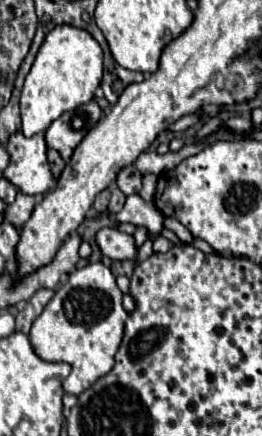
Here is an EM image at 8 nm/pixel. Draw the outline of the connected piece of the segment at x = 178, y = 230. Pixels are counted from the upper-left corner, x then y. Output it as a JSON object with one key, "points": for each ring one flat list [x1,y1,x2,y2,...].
{"points":[[166,218,166,220,164,220,164,228,172,230,172,232,182,240,182,242,186,242,186,244,192,242,192,234,190,234,190,232,188,232,188,230,186,230,186,228,176,220,176,218]]}

